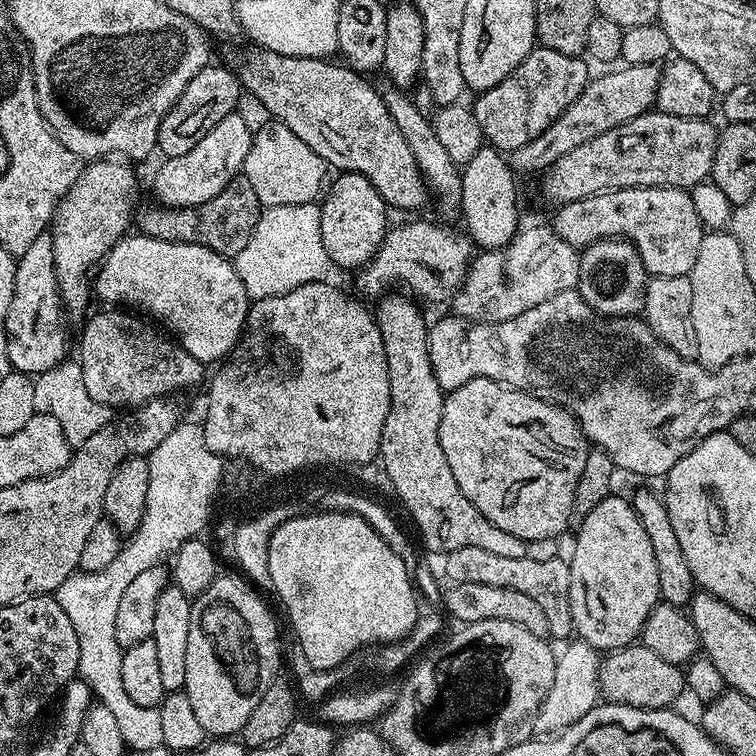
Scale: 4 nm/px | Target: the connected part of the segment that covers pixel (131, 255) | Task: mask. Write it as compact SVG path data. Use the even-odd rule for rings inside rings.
M143 234L123 236L109 250L95 273L94 292L95 295L97 292L102 299L109 300L112 303L109 305L131 306L133 309L141 308L136 309L141 313L149 312L144 314L163 325L176 343L183 346L186 354L194 354L194 358L198 358L198 362L205 366L223 361L233 346L240 341L240 334L244 331L250 307L246 286L242 286L242 278L237 274L236 265L229 257L220 256L206 246L166 242Z

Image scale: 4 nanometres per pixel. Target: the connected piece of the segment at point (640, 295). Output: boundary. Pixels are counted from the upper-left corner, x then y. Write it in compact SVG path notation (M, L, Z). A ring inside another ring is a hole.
M626 239L596 240L580 252L580 282L578 285L580 297L602 316L637 315L643 309L644 288L648 285L649 279L648 273L644 270L640 252Z

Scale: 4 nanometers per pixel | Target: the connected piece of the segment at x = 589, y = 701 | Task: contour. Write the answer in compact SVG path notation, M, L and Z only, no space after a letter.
M579 638L565 643L563 648L564 653L561 651L556 657L554 682L550 682L550 690L546 690L546 698L542 698L542 706L538 706L536 711L535 731L540 734L559 734L566 731L570 726L574 726L574 722L578 722L578 718L596 707L601 699L601 653Z

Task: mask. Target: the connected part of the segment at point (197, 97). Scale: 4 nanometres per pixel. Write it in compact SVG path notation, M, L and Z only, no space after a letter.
M209 66L194 74L186 90L182 90L178 102L174 102L166 118L162 118L156 139L159 151L161 153L164 151L165 157L186 154L186 150L190 150L205 134L214 130L214 126L218 126L218 122L222 122L226 114L237 111L236 103L239 102L240 96L242 97L240 80L231 67Z

